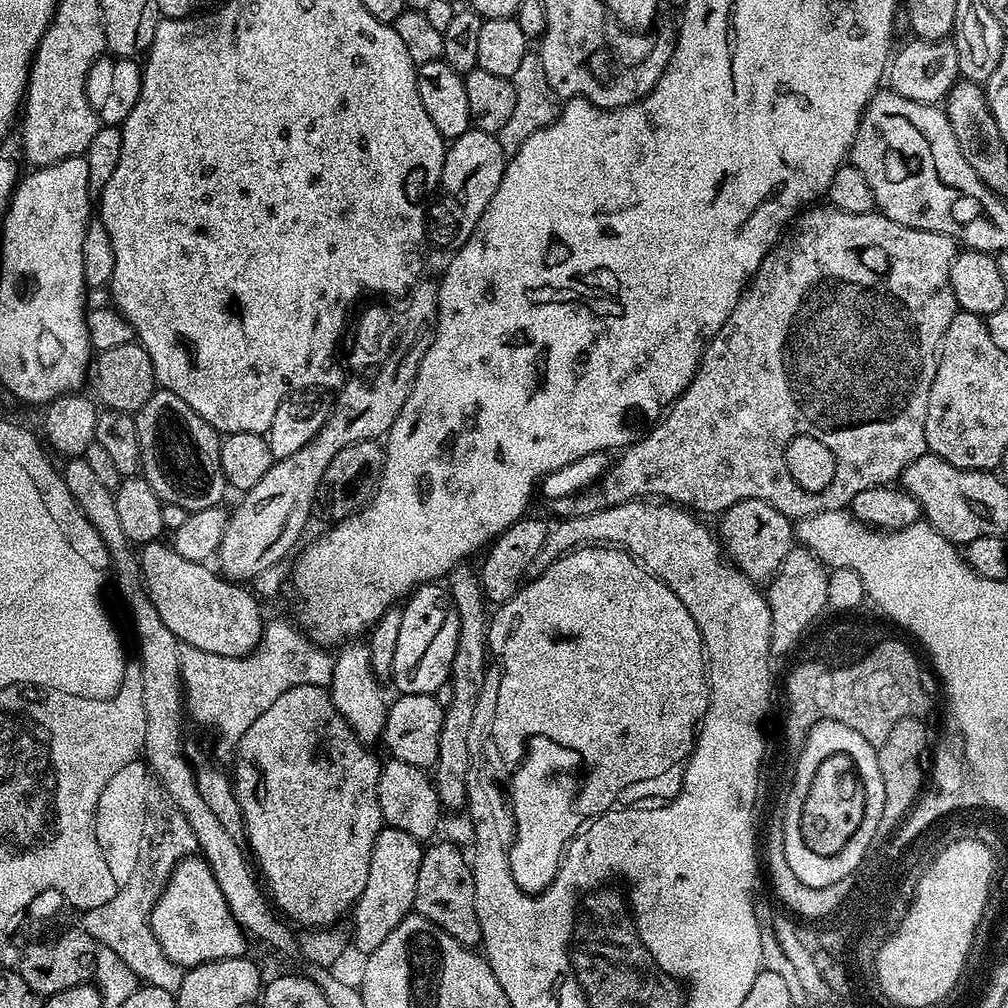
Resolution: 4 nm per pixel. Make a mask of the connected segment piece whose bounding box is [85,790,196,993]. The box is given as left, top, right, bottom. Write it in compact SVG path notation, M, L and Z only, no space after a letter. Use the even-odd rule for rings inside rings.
M162 790L158 794L146 794L146 802L150 802L154 808L146 810L148 818L147 843L145 844L145 855L140 855L140 862L135 867L135 875L132 875L131 883L127 883L127 888L120 892L120 896L110 905L99 908L92 912L87 918L86 931L96 940L101 948L114 950L130 970L134 970L137 981L144 984L153 984L162 986L162 990L170 990L175 993L178 983L178 969L174 962L166 956L162 946L158 946L158 938L154 938L152 927L149 923L144 923L144 917L148 910L154 910L162 890L168 885L168 880L172 877L172 872L176 865L181 861L180 854L186 854L195 847L194 830L189 829L189 823L186 822L186 814L178 810L171 800L166 802L166 814L162 812ZM166 816L166 832L162 836L162 818ZM158 818L158 820L154 820ZM158 824L158 826L154 826ZM176 852L180 852L176 855Z

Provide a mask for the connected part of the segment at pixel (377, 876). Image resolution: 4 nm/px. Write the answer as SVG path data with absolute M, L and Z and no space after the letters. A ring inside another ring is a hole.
M380 829L370 854L370 874L366 874L366 886L351 909L351 939L354 948L361 954L378 950L393 930L413 911L414 890L418 886L418 866L422 866L424 848L421 841L415 840L406 830Z

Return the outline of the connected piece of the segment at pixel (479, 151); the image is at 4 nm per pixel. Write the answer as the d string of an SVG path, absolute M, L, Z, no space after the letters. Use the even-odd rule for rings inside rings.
M471 127L466 134L462 134L457 140L451 141L447 145L440 175L440 187L438 195L435 197L437 200L433 204L431 201L426 208L426 236L431 247L433 244L436 248L455 250L468 241L470 234L474 234L474 230L478 226L478 218L482 218L486 206L490 206L490 198L494 198L494 190L498 190L498 186L502 182L505 163L506 154L500 145L499 135L491 132L483 132Z

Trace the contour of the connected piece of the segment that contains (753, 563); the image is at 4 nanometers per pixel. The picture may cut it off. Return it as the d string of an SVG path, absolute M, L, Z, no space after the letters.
M761 500L734 502L726 511L719 513L718 539L728 557L742 575L757 586L771 581L782 566L786 554L794 546L794 524L774 506Z

